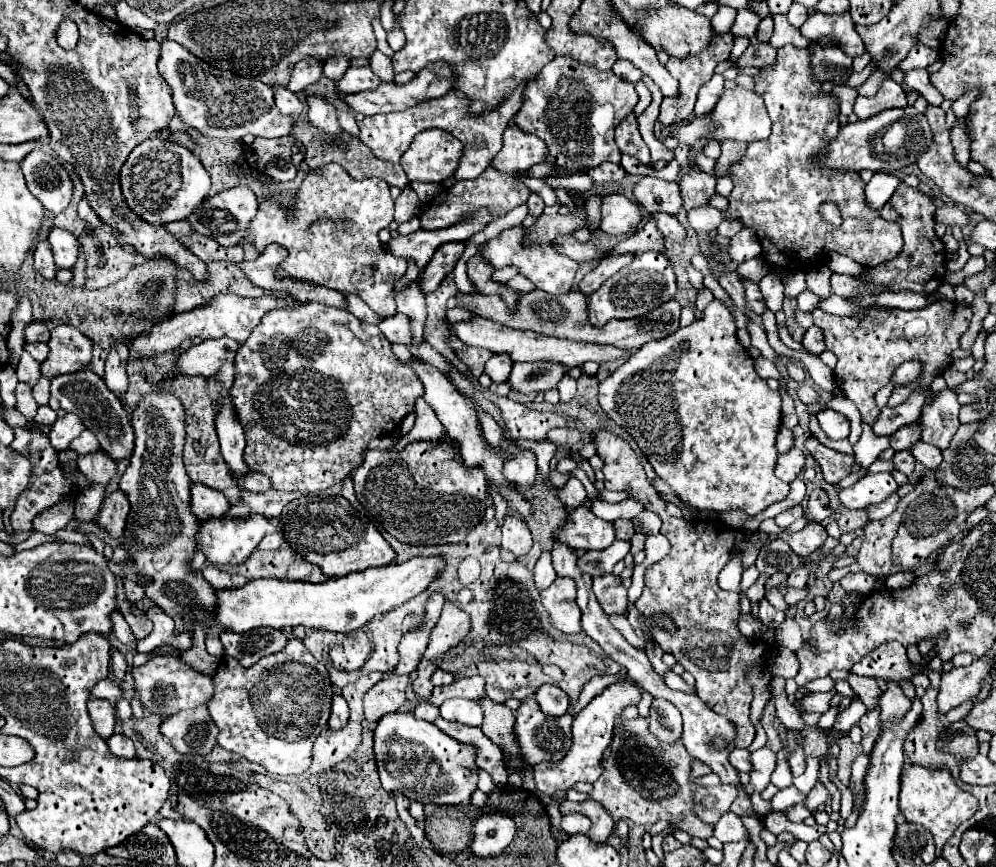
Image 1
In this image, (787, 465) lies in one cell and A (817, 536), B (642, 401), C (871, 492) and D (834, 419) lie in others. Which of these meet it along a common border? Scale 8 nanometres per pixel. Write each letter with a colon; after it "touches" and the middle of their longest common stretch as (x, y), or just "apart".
A: apart
B: touches (776, 475)
C: apart
D: apart

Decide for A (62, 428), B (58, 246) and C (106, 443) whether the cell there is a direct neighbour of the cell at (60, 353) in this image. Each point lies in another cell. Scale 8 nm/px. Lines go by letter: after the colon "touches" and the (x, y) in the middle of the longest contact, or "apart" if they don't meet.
A: apart
B: apart
C: touches (68, 373)

